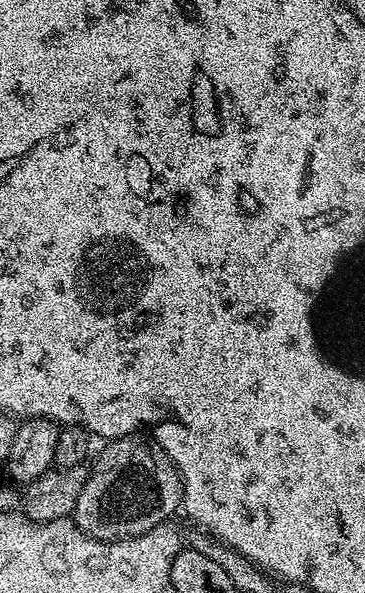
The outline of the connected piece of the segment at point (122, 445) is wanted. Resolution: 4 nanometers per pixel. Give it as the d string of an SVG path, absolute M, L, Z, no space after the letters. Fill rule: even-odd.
M142 438L111 440L105 445L106 449L99 454L98 461L96 461L97 456L93 461L90 468L90 477L84 482L84 490L80 490L80 498L76 498L76 506L72 517L73 524L85 536L103 542L135 540L137 536L142 536L153 528L163 527L169 521L166 519L174 511L179 511L182 503L182 478L178 474L178 469L163 454L161 448L151 446L149 443L146 445L144 441L138 439ZM122 491L126 491L126 496L130 501L127 504L114 505L114 500L121 498Z

